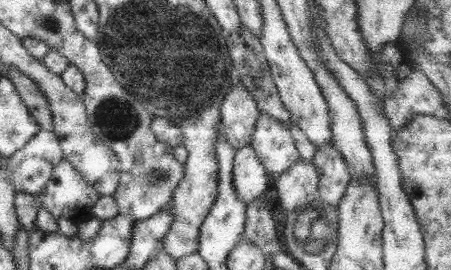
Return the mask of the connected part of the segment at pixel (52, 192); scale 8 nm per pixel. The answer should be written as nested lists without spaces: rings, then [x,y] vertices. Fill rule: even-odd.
[[[63,158],[53,168],[50,180],[37,200],[55,219],[64,216],[79,225],[92,218],[92,208],[99,196],[75,166]]]

